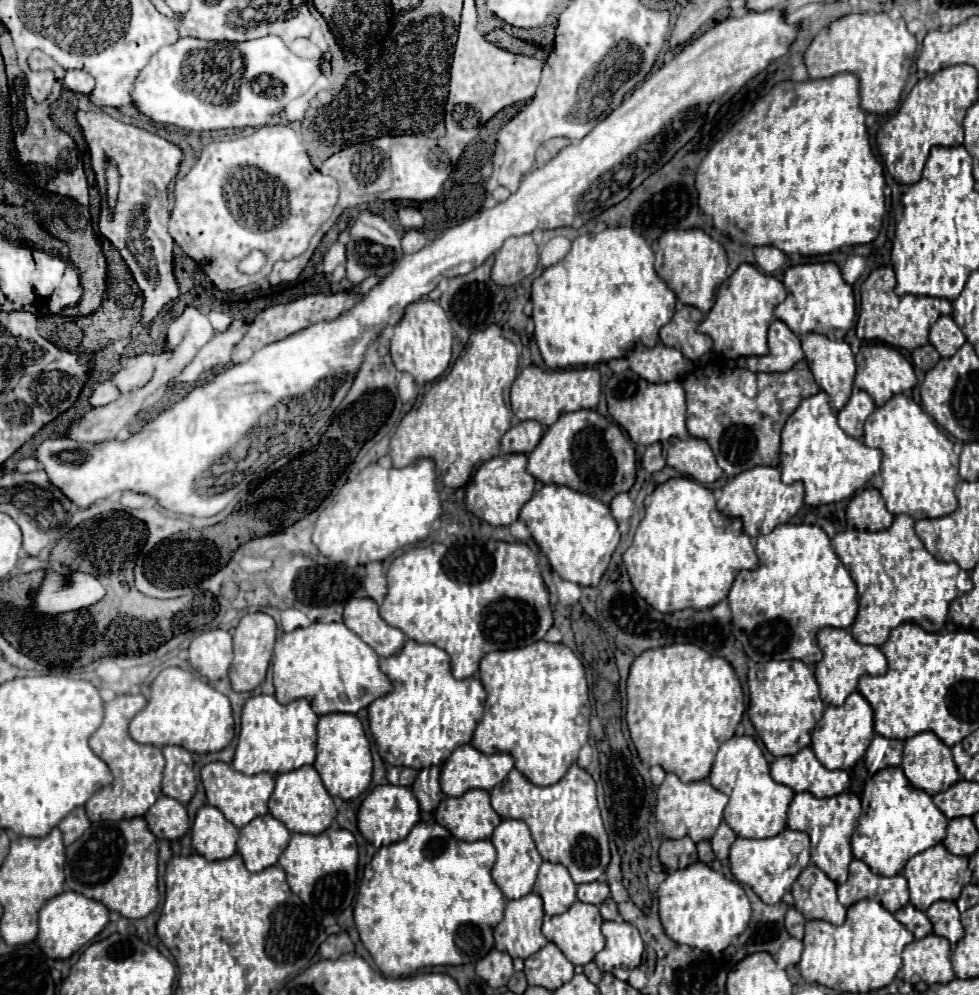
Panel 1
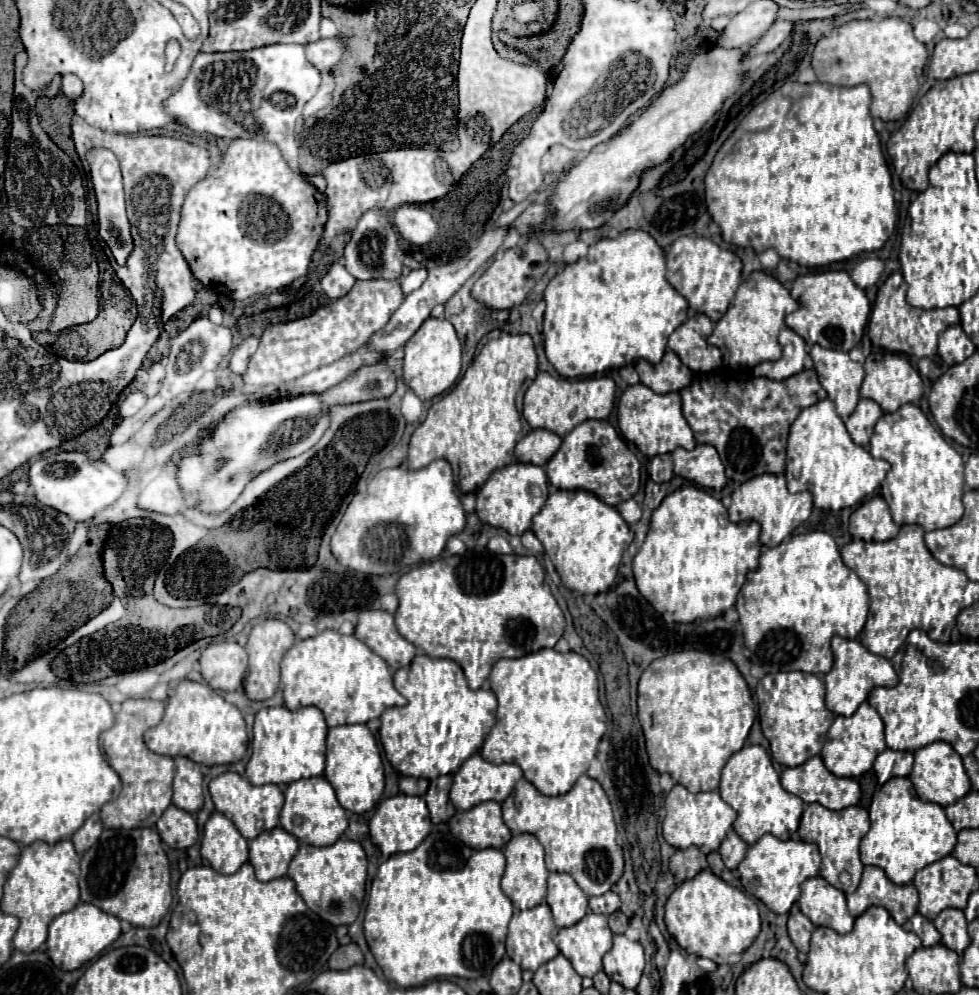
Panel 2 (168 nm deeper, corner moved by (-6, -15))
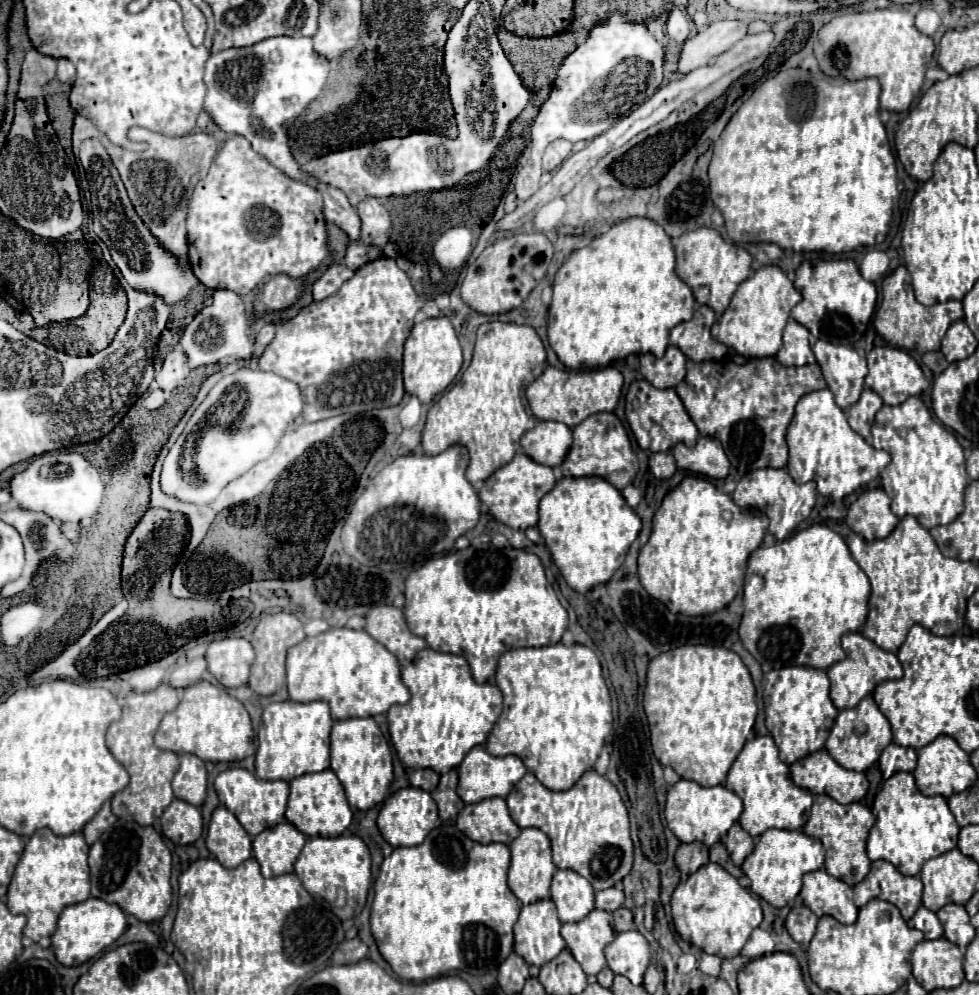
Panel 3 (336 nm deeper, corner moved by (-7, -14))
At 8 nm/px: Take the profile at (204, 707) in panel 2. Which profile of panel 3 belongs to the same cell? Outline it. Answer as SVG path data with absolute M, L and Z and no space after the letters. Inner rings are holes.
M206 680L184 688L178 708L160 722L154 744L176 754L196 754L204 762L236 762L256 752L252 722L242 702Z

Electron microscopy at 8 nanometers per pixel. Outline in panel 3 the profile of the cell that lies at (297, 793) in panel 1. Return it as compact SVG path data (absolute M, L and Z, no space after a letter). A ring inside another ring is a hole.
M322 770L316 774L304 774L300 778L294 778L290 782L286 820L306 836L340 836L352 822L352 808L348 806L348 800L336 774L332 770Z

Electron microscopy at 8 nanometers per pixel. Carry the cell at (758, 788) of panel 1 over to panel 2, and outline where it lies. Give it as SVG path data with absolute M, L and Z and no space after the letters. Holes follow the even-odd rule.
M745 745L741 751L737 751L727 761L727 765L721 773L719 793L721 793L723 801L727 801L737 811L733 829L747 845L757 843L765 833L771 833L779 839L791 839L797 833L805 803L797 795L793 795L781 787L779 773L775 771L765 747Z

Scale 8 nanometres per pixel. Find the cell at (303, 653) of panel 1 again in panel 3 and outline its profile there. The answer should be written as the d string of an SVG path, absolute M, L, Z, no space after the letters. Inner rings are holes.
M330 628L318 636L304 638L300 644L296 644L288 650L286 674L288 674L290 700L294 700L294 702L324 700L330 704L330 714L334 720L368 718L368 716L384 714L390 706L406 704L410 700L410 692L402 684L402 678L400 678L398 660L382 644L378 644L372 636L368 636L364 632L364 628Z

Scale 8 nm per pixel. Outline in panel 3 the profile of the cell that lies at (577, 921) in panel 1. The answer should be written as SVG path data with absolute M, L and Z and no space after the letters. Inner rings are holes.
M592 910L580 922L562 924L560 934L586 974L598 974L606 966L604 946L616 938L612 914L604 910Z

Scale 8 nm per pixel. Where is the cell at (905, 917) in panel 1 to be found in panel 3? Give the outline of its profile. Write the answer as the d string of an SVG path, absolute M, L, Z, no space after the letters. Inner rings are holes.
M920 906L920 908L916 910L912 922L914 922L914 928L916 928L916 930L924 932L924 938L926 938L926 940L936 940L936 938L942 936L942 926L940 926L936 914L934 914L932 910L924 908L924 906Z

